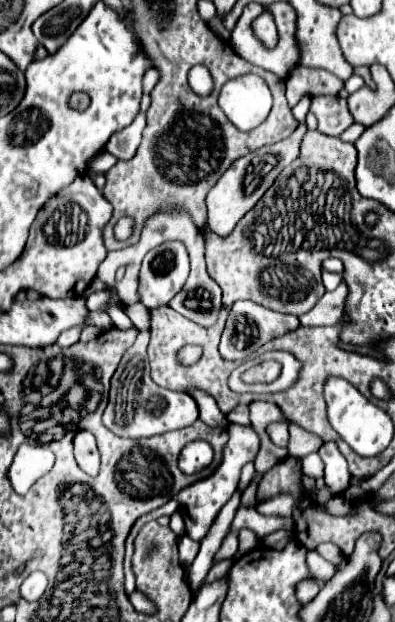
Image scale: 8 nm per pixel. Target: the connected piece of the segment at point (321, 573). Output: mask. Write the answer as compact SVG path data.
M308 551L306 555L306 561L308 561L308 569L310 569L310 575L314 579L322 579L324 583L332 579L332 575L336 575L338 571L338 565L332 565L328 563L326 559L322 559L316 551Z

